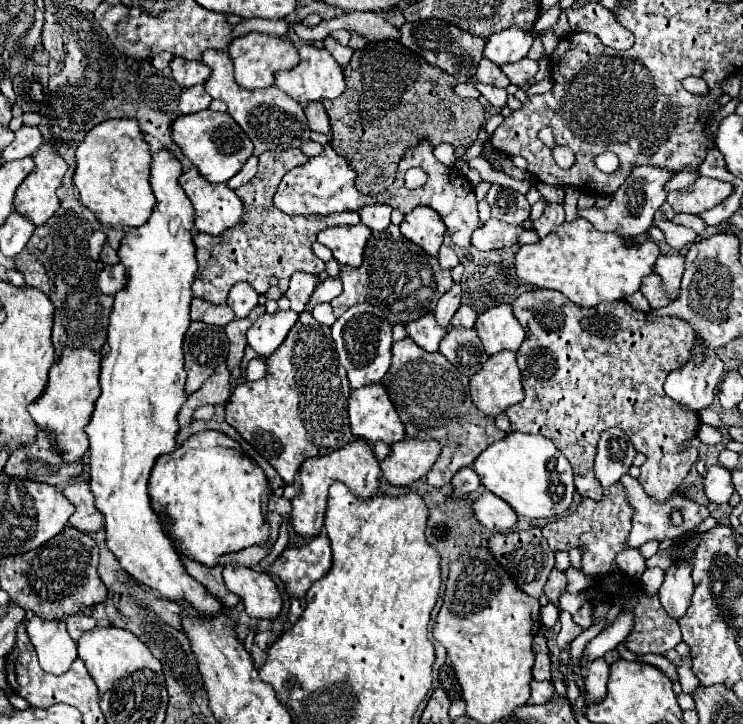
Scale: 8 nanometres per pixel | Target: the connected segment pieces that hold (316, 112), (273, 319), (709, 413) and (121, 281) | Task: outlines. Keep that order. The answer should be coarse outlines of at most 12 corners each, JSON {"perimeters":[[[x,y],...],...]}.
{"perimeters":[[[321,102],[305,106],[307,124],[313,132],[329,134],[329,116]],[[293,310],[265,312],[247,330],[249,346],[271,356],[293,328]],[[709,408],[699,417],[703,424],[725,427],[718,414]],[[97,262],[97,284],[105,294],[125,286],[121,264]]]}

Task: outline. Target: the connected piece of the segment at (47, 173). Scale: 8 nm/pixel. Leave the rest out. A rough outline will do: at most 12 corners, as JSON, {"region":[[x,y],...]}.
{"region":[[51,144],[17,188],[15,210],[43,226],[59,208],[67,164]]}

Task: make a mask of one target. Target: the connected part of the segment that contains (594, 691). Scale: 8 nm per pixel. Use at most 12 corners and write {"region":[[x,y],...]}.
{"region":[[603,658],[583,668],[585,706],[605,698],[609,667]]}

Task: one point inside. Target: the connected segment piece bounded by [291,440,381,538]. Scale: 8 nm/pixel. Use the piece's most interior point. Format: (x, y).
(354, 465)

